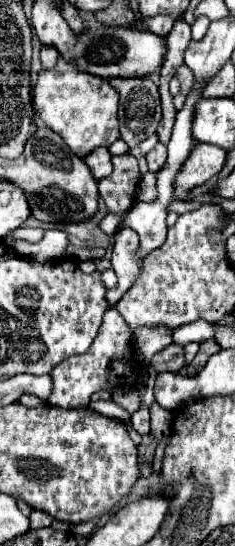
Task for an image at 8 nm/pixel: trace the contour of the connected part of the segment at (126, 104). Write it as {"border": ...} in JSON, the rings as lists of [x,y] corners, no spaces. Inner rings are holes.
{"border":[[[109,78],[119,92],[119,126],[127,146],[139,146],[141,140],[155,134],[161,120],[161,98],[149,78]]]}

